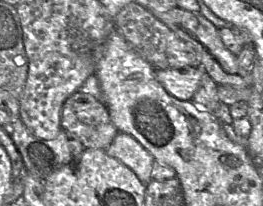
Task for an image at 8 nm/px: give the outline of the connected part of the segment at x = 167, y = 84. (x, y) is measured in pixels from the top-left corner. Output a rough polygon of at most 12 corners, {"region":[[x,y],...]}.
{"region":[[201,67],[156,69],[173,97],[191,101]]}

